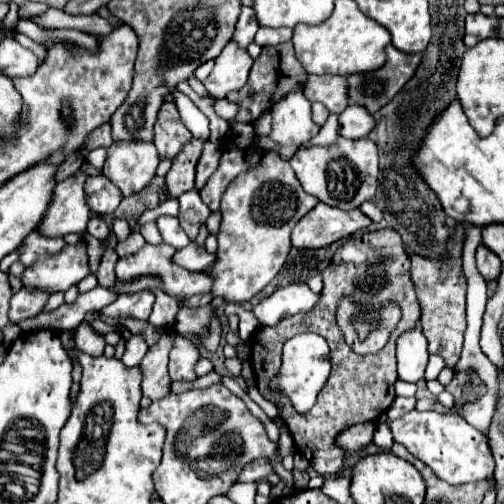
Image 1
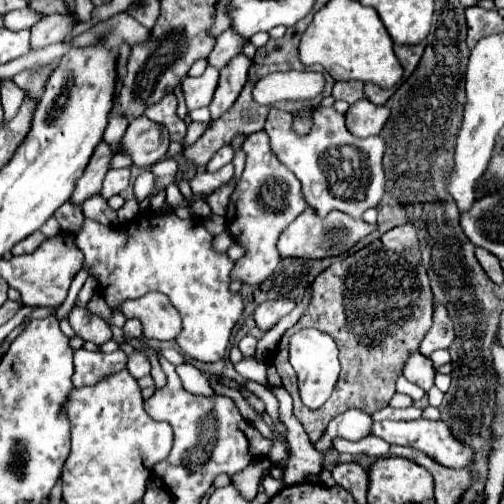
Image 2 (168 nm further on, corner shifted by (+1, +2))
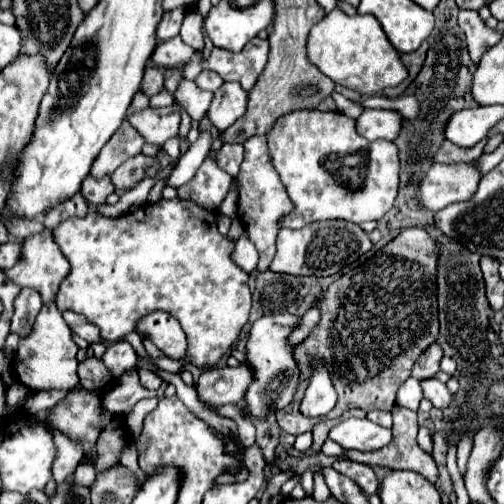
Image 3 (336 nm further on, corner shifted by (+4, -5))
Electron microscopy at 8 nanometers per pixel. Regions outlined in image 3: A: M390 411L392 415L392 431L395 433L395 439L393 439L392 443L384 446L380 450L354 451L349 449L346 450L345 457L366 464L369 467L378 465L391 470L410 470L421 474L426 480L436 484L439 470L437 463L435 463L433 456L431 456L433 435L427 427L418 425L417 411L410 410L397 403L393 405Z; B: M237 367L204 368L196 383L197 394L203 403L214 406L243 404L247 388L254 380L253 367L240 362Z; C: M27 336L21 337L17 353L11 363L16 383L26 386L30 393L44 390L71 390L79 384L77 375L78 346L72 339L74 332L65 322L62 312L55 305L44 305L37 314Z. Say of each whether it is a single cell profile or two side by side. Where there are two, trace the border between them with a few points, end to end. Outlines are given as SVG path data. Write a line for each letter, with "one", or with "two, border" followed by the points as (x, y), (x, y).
A: two, border (419, 425), (416, 431), (416, 443), (430, 454)
B: one
C: one

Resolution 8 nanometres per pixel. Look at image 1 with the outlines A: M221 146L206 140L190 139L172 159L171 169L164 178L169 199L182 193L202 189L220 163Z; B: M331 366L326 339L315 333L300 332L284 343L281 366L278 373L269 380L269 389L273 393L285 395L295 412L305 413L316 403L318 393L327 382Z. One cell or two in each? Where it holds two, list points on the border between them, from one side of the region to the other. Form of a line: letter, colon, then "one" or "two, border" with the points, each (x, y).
A: two, border (204, 142), (195, 164), (194, 184), (196, 187)
B: one

